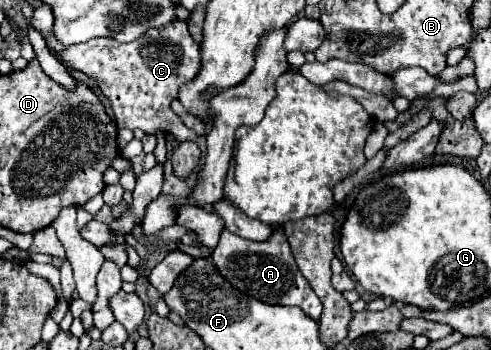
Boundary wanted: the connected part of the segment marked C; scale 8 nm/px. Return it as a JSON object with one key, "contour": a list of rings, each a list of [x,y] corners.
{"contour":[[[178,20],[174,26],[154,32],[148,30],[148,34],[130,44],[120,44],[114,38],[94,38],[84,44],[72,44],[58,54],[72,70],[80,70],[98,82],[102,94],[112,102],[114,118],[120,128],[140,128],[146,134],[164,130],[176,140],[196,138],[196,134],[186,128],[180,116],[170,108],[172,100],[178,98],[180,86],[192,82],[202,68],[200,46],[188,34],[186,22]]]}

